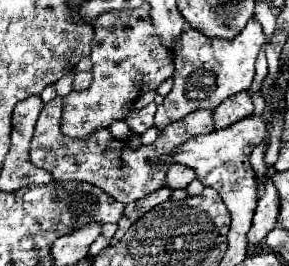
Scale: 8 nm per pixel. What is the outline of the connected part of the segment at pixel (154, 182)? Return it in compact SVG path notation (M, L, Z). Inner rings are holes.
M55 98L43 106L43 112L37 120L35 126L35 136L31 142L31 162L47 172L53 174L57 182L65 180L77 180L77 182L87 182L103 192L107 192L111 198L115 198L121 204L131 204L135 200L145 198L147 194L159 190L165 180L165 164L153 166L151 162L157 160L163 154L169 154L183 142L187 142L193 136L199 134L209 134L215 130L213 122L213 112L211 110L195 110L193 114L185 116L183 120L177 120L169 124L155 140L155 144L141 146L139 150L131 150L127 142L115 140L109 130L99 130L97 134L91 134L85 140L69 140L61 134L59 128L61 120L61 98Z

